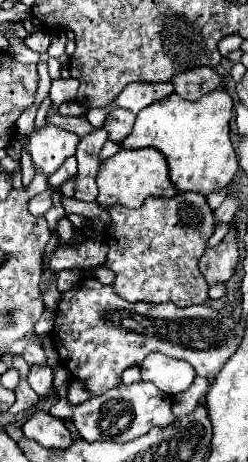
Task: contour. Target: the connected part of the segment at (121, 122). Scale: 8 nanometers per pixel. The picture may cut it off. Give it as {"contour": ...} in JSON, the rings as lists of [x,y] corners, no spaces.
{"contour":[[[114,109],[114,111],[106,117],[106,123],[104,123],[104,129],[108,131],[110,141],[122,143],[122,141],[130,135],[130,131],[132,131],[132,127],[134,127],[134,119],[136,119],[134,113],[130,113],[130,111],[126,111],[126,109]]]}

